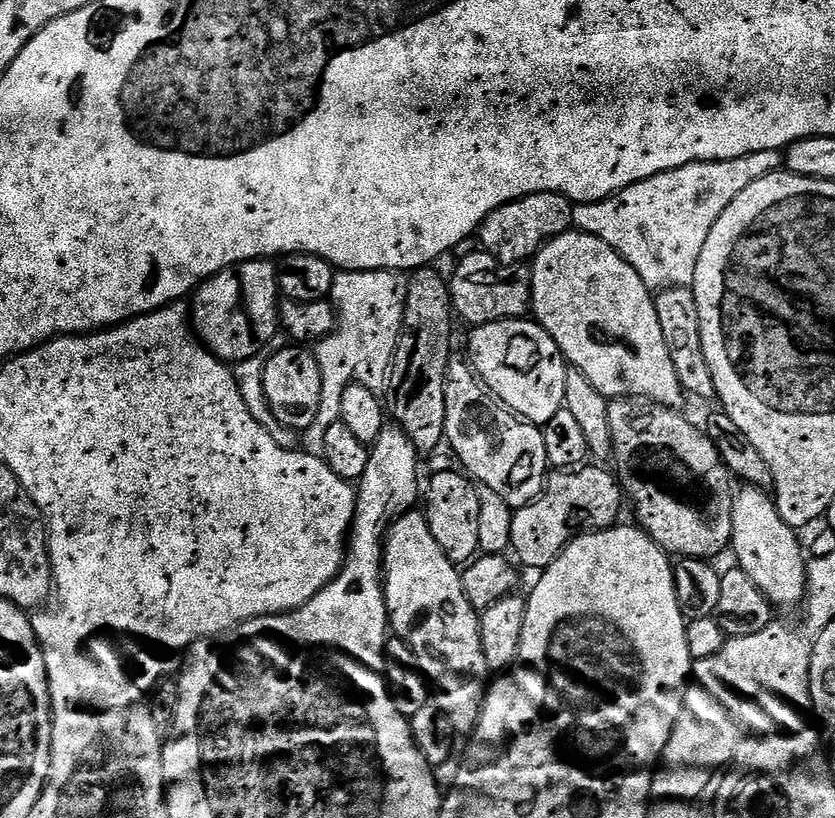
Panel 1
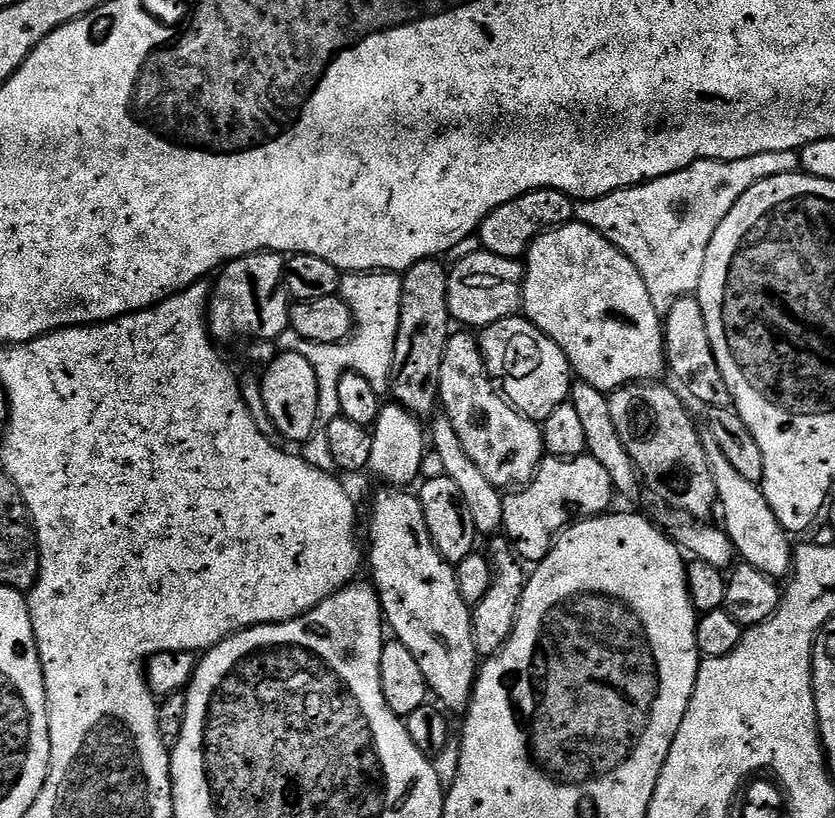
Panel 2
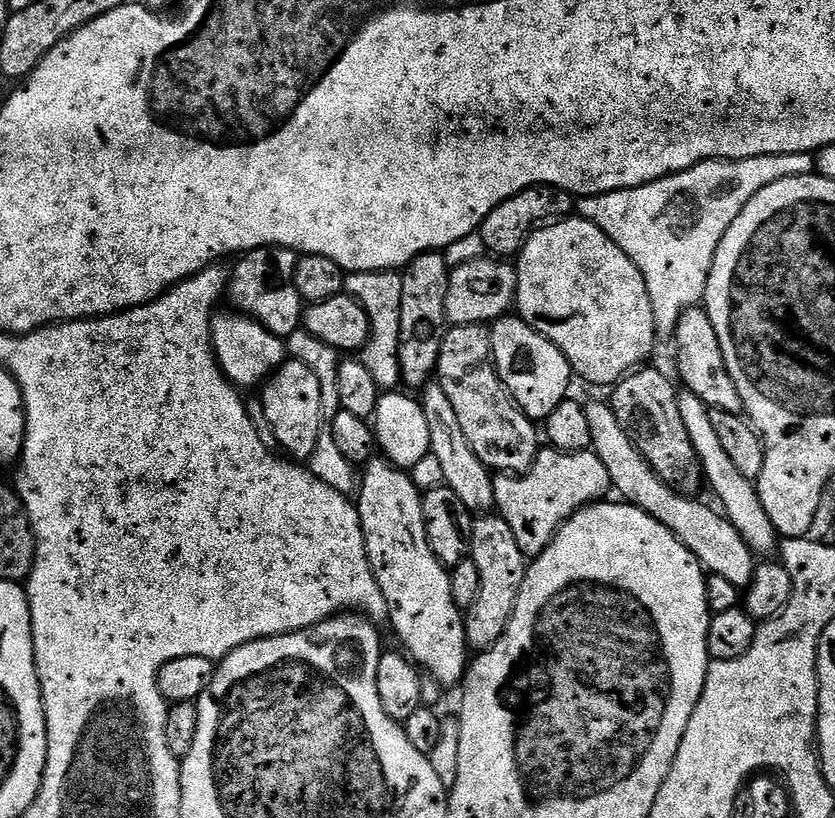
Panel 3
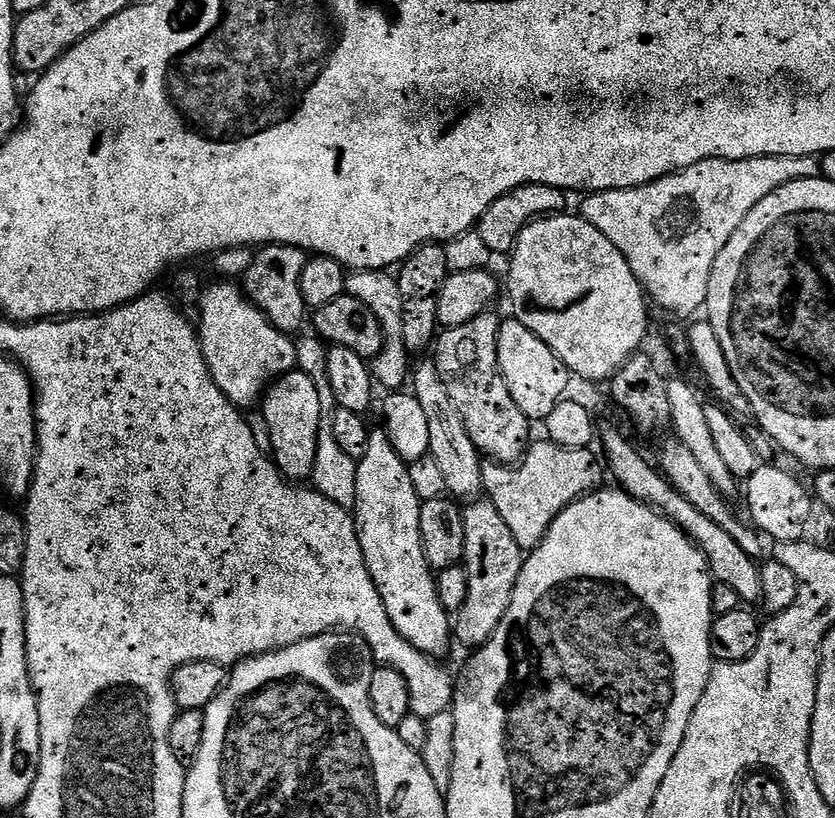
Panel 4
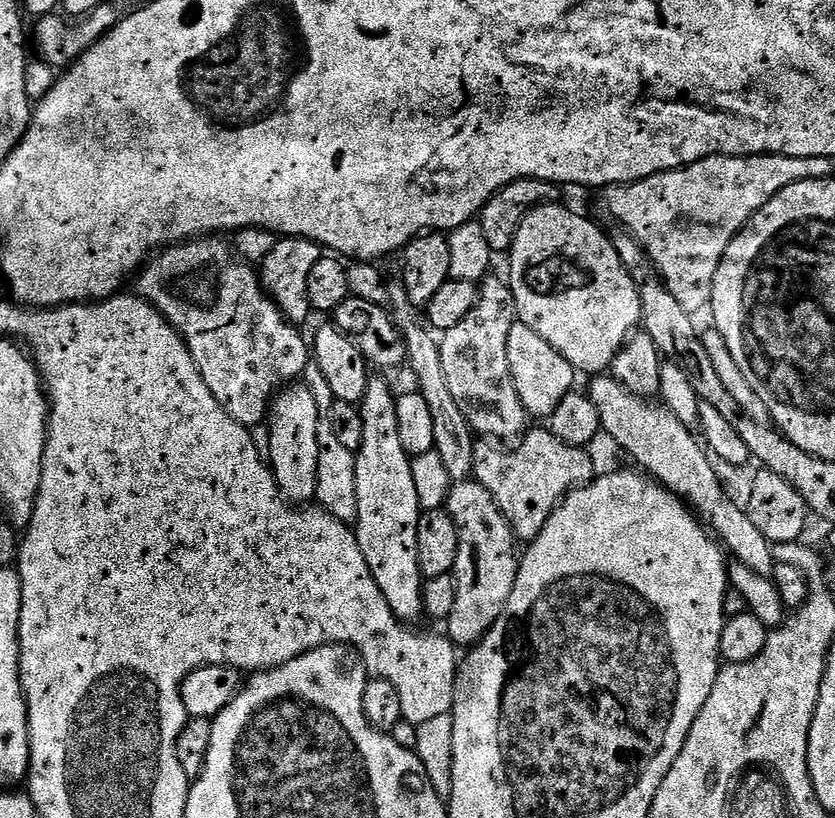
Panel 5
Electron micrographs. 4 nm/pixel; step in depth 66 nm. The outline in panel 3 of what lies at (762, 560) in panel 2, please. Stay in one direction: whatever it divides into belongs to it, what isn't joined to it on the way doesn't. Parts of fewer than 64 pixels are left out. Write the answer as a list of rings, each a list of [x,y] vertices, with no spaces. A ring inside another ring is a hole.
[[[684,390],[679,393],[678,414],[682,414],[682,426],[698,454],[700,471],[707,487],[709,484],[713,494],[720,499],[719,507],[723,515],[727,516],[734,530],[738,530],[738,534],[747,542],[753,553],[768,552],[771,548],[773,551],[778,544],[776,528],[766,518],[766,512],[762,510],[760,495],[756,492],[755,483],[747,480],[742,474],[738,474],[738,470],[734,470],[734,462],[730,462],[726,449],[722,447],[722,441],[714,431],[714,425],[710,423],[708,410],[702,398],[698,398],[693,392]]]

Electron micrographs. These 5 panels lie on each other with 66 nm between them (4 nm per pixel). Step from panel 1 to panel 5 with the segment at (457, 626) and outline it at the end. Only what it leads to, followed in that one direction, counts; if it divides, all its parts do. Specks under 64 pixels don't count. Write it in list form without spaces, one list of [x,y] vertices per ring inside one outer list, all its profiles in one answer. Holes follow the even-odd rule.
[[[376,374],[369,379],[366,394],[358,405],[362,414],[363,433],[362,446],[356,453],[358,514],[354,521],[354,531],[358,546],[362,546],[362,558],[366,558],[366,566],[370,566],[370,574],[374,574],[374,582],[378,582],[378,590],[382,590],[382,598],[386,598],[396,619],[401,622],[416,622],[412,620],[424,616],[422,592],[425,579],[420,575],[418,554],[418,518],[422,511],[420,488],[416,485],[415,474],[412,473],[413,457],[402,446],[402,438],[398,438],[397,393],[392,392],[391,386],[380,376],[383,375]]]

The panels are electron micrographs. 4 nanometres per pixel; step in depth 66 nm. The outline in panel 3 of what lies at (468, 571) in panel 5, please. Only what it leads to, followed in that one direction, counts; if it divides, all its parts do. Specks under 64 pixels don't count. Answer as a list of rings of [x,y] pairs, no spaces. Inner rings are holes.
[[[484,514],[473,519],[470,559],[478,568],[480,585],[474,602],[466,609],[464,629],[469,649],[479,654],[493,648],[498,638],[502,638],[510,622],[510,614],[514,614],[514,606],[518,602],[530,560],[522,554],[522,550],[518,550],[514,533],[498,514]]]

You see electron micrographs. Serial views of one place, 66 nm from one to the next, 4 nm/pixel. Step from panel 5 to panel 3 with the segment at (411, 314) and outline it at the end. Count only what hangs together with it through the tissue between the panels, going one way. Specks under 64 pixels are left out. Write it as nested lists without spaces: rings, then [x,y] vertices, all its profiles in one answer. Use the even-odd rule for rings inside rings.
[[[429,382],[424,385],[419,397],[420,405],[424,407],[426,422],[430,426],[430,456],[440,467],[444,475],[443,483],[458,498],[462,498],[462,506],[466,506],[473,514],[488,514],[493,511],[496,499],[494,498],[493,473],[480,461],[478,454],[470,450],[470,442],[466,442],[466,434],[462,434],[462,425],[454,414],[454,406],[450,398],[446,398],[446,390],[442,390],[439,382]]]

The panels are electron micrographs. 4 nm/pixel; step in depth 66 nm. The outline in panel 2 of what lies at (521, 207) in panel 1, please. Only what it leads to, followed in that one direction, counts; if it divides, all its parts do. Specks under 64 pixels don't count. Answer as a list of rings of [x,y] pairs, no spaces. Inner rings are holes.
[[[539,188],[522,194],[502,206],[498,206],[480,223],[478,235],[485,252],[493,252],[511,260],[523,257],[530,245],[544,232],[560,228],[574,220],[574,200],[564,192],[553,188]]]

